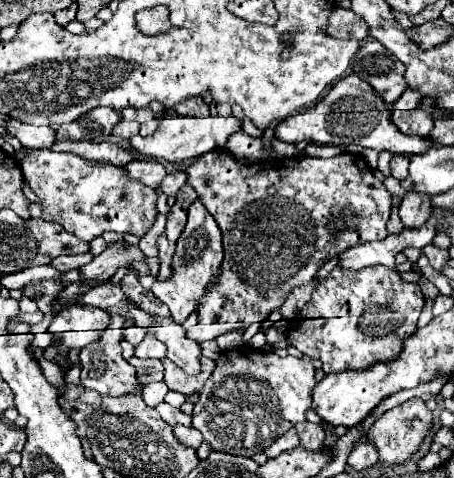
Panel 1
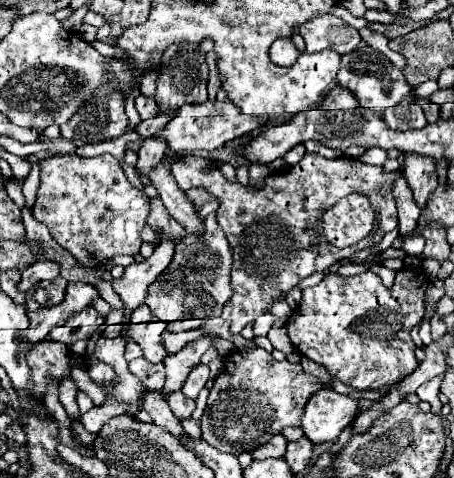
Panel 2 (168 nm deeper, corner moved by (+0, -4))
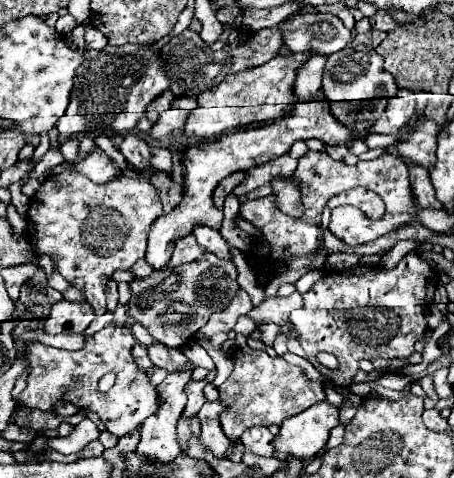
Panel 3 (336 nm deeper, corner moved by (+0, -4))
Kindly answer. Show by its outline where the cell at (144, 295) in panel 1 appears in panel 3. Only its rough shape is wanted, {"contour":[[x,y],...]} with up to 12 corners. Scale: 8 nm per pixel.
{"contour":[[150,346],[148,356],[166,372],[194,368],[176,348]]}

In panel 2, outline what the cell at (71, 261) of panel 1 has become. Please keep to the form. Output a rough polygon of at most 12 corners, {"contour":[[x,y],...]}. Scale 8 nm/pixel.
{"contour":[[38,260],[22,272],[18,288],[26,292],[36,282],[60,276],[60,264]]}

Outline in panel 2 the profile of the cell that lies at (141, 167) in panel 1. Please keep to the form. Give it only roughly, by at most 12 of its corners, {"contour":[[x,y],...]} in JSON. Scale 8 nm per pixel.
{"contour":[[146,138],[134,168],[146,176],[164,160],[166,144]]}

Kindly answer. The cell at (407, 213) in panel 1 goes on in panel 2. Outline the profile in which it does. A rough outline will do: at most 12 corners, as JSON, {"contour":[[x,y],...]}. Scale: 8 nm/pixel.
{"contour":[[406,154],[404,174],[422,210],[438,186],[436,160]]}

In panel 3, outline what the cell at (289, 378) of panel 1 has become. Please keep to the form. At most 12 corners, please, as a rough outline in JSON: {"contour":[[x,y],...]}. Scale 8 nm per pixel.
{"contour":[[248,346],[218,388],[230,440],[324,400],[324,386]]}

